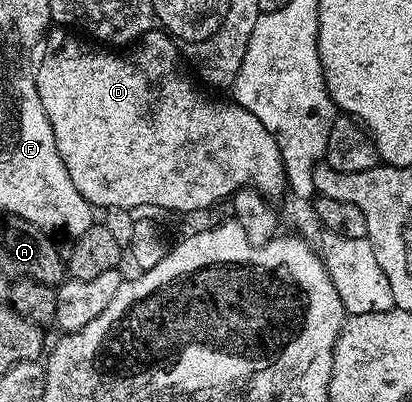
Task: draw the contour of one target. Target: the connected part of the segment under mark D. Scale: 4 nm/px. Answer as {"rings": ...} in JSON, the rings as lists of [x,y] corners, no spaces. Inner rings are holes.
{"rings":[[[55,28],[46,35],[42,50],[44,58],[40,60],[39,67],[36,65],[33,70],[37,96],[41,96],[41,108],[45,108],[49,124],[53,124],[53,140],[57,140],[57,152],[61,152],[61,160],[69,172],[69,180],[73,180],[77,192],[81,192],[81,196],[85,196],[85,200],[91,203],[92,207],[120,206],[123,210],[134,211],[135,206],[160,206],[163,210],[180,210],[181,213],[190,215],[196,210],[209,208],[215,202],[230,199],[235,191],[244,188],[256,190],[268,200],[284,197],[287,177],[283,171],[277,140],[261,124],[261,120],[253,116],[253,112],[245,112],[245,108],[241,108],[233,100],[214,102],[211,98],[202,98],[198,88],[183,75],[182,68],[175,63],[181,58],[180,47],[164,31],[156,28],[145,32],[126,52],[116,52],[114,49],[100,48],[92,44],[86,37],[76,36],[70,29]]]}

